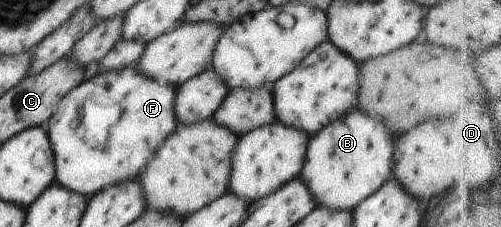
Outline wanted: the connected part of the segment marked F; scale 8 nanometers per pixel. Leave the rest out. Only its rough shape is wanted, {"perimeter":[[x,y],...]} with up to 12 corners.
{"perimeter":[[100,70],[49,119],[55,181],[92,197],[174,133],[176,85]]}

